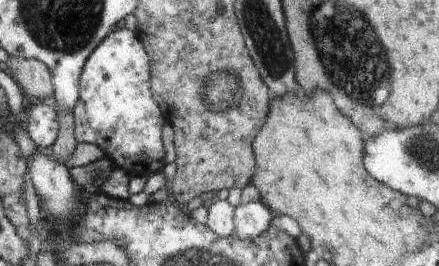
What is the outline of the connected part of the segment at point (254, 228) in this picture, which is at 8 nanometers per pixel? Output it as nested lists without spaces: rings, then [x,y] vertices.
[[[260,200],[238,205],[233,211],[235,230],[232,236],[240,239],[258,237],[268,230],[272,220],[270,210]]]

